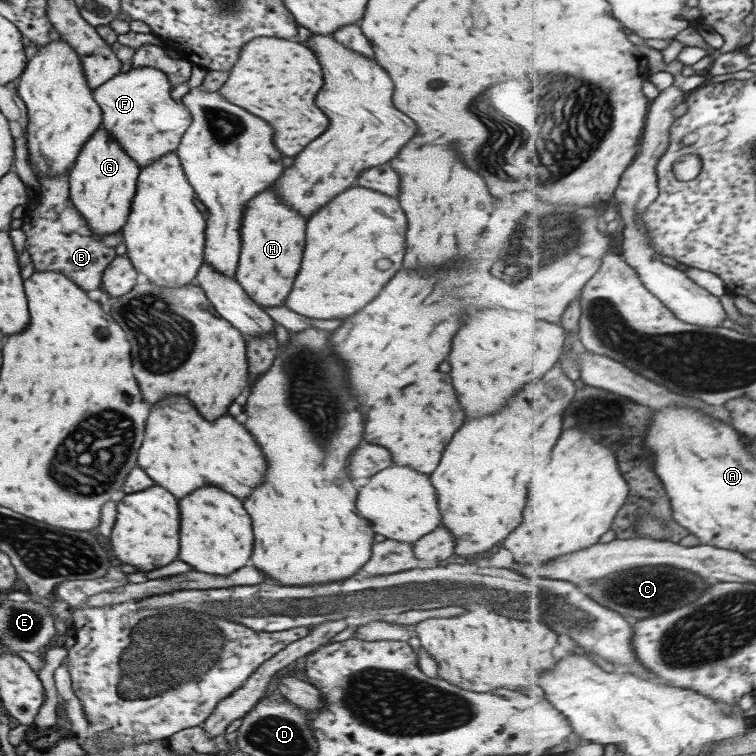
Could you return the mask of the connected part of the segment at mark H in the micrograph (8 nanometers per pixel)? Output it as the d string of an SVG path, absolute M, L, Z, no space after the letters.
M267 188L245 203L244 214L240 220L240 251L233 279L259 306L281 306L291 290L293 278L299 270L299 260L305 242L305 218L299 218L295 210L285 206L275 194L273 188Z

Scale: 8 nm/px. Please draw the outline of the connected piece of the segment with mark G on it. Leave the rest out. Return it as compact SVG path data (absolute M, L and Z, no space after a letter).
M99 126L81 145L75 162L69 169L67 175L70 201L97 236L104 237L117 231L121 232L127 220L136 191L136 178L140 171L131 159L121 145Z

